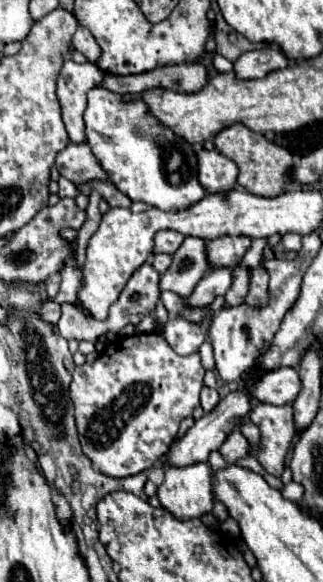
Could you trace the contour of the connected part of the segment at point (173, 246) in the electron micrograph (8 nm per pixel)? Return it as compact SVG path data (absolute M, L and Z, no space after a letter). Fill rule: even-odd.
M160 231L160 233L156 233L154 241L156 241L154 253L168 253L168 255L172 255L182 245L184 235L176 233L176 231Z

